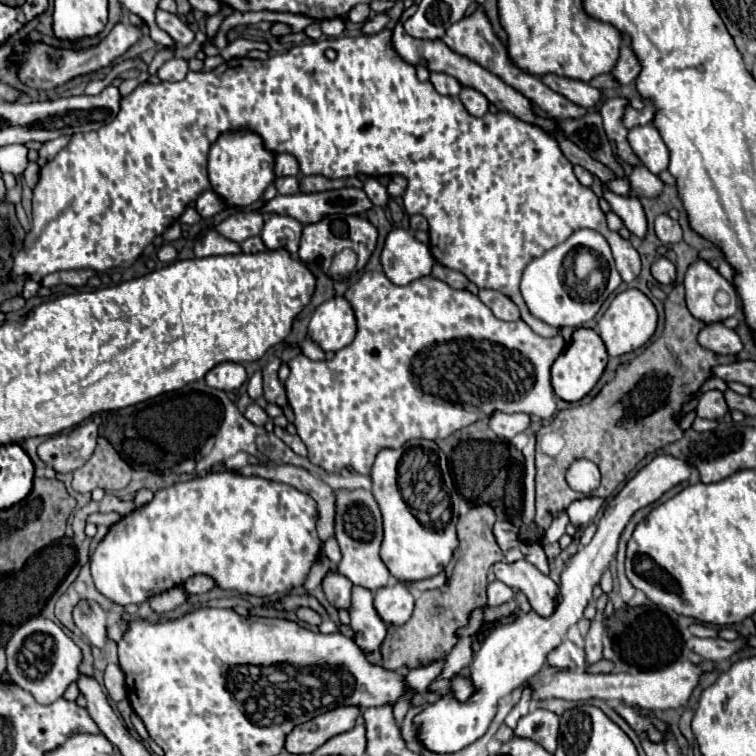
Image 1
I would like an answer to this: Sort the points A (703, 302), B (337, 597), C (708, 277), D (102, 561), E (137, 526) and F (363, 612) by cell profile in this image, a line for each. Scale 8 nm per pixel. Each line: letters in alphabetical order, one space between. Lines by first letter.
A C
B
D E
F

